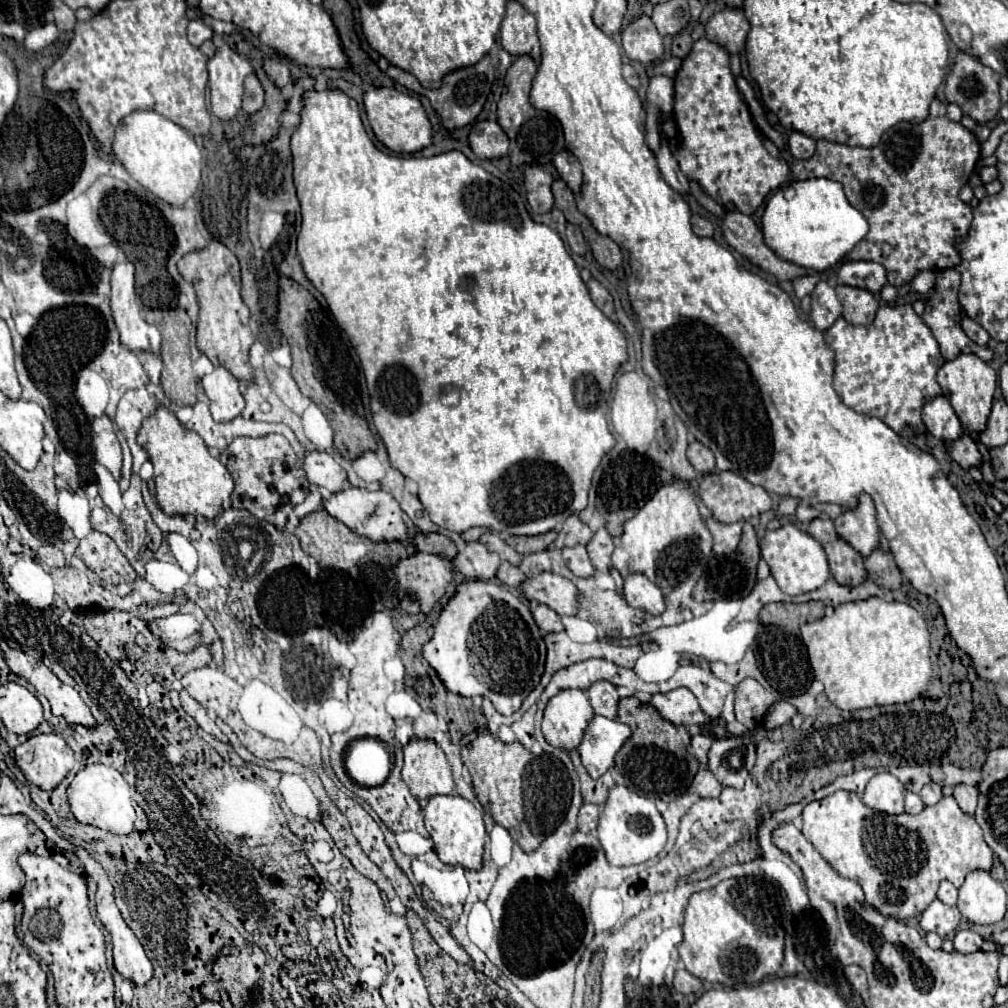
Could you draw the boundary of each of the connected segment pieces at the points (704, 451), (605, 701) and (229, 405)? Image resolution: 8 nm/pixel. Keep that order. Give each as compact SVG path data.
M699 441L689 443L687 459L689 459L689 463L693 465L693 469L695 469L695 471L699 471L699 473L715 471L715 457L713 457L711 449L709 449L709 447L705 447L705 445L701 445Z
M597 681L587 689L587 697L593 705L593 711L597 715L603 715L607 719L617 719L617 707L619 707L619 693L613 683L609 681Z
M215 367L213 373L201 379L201 385L211 401L209 409L215 421L231 421L243 411L245 401L239 393L239 381L229 373L229 369Z

